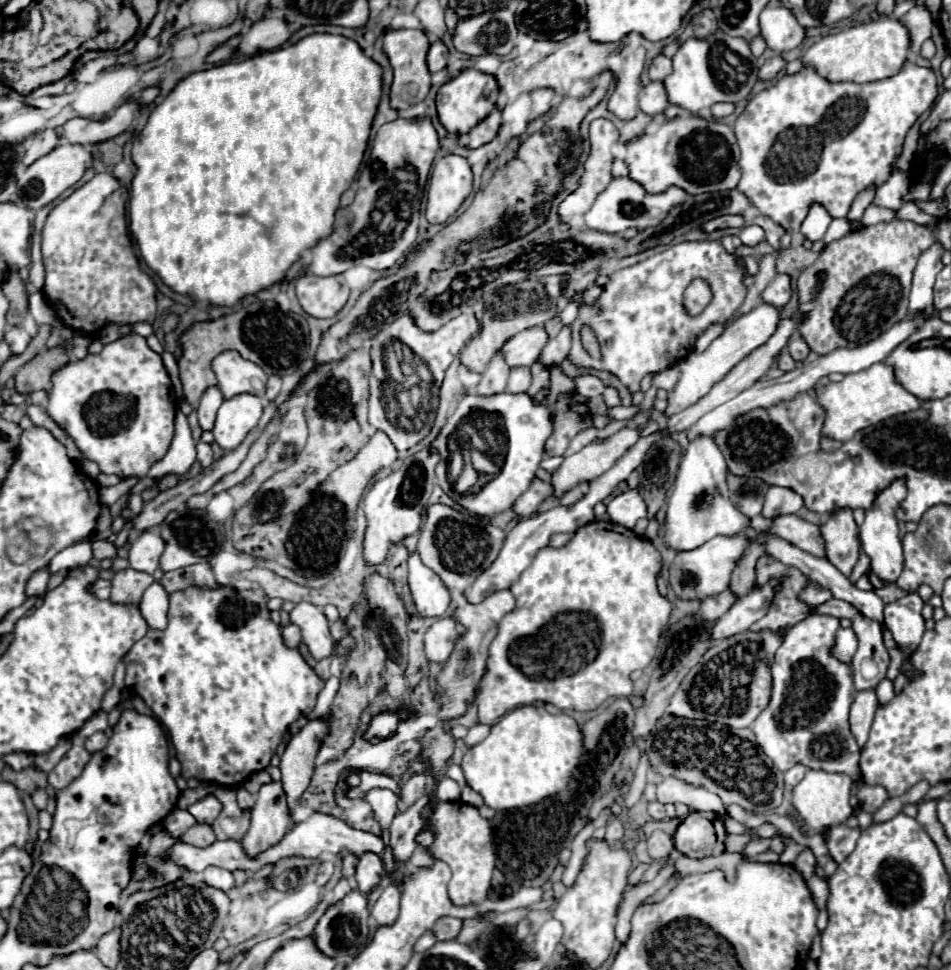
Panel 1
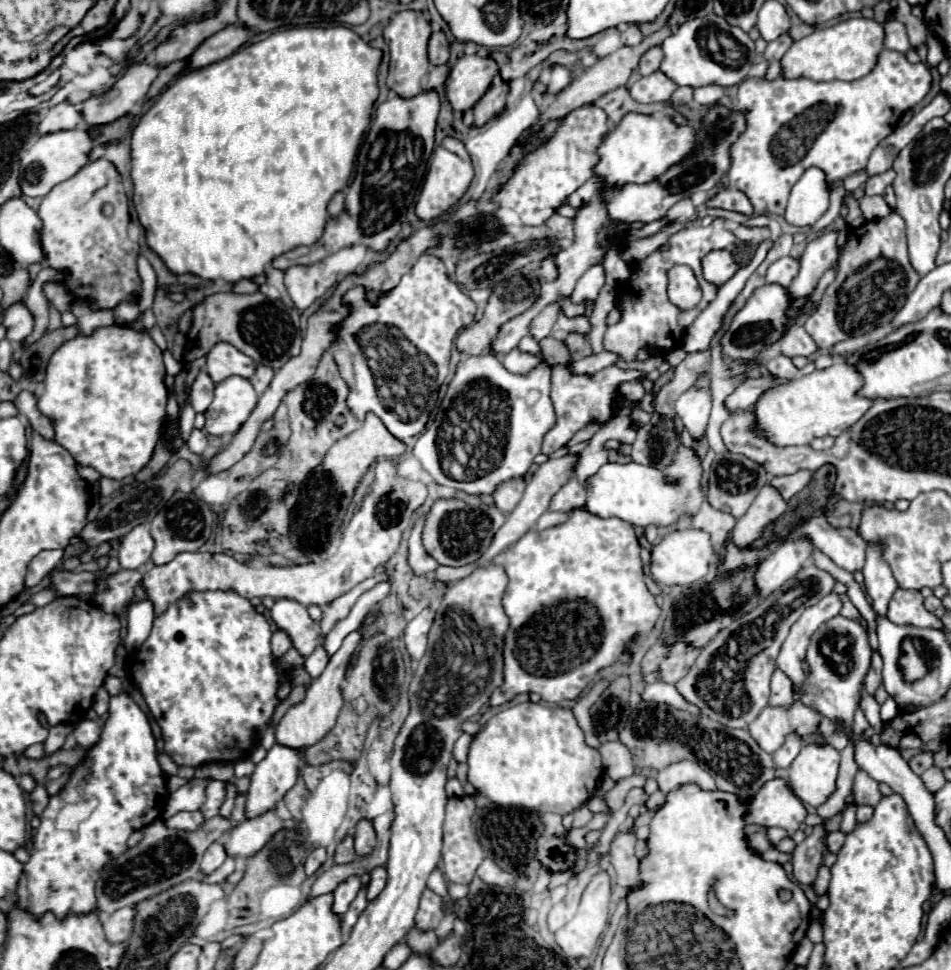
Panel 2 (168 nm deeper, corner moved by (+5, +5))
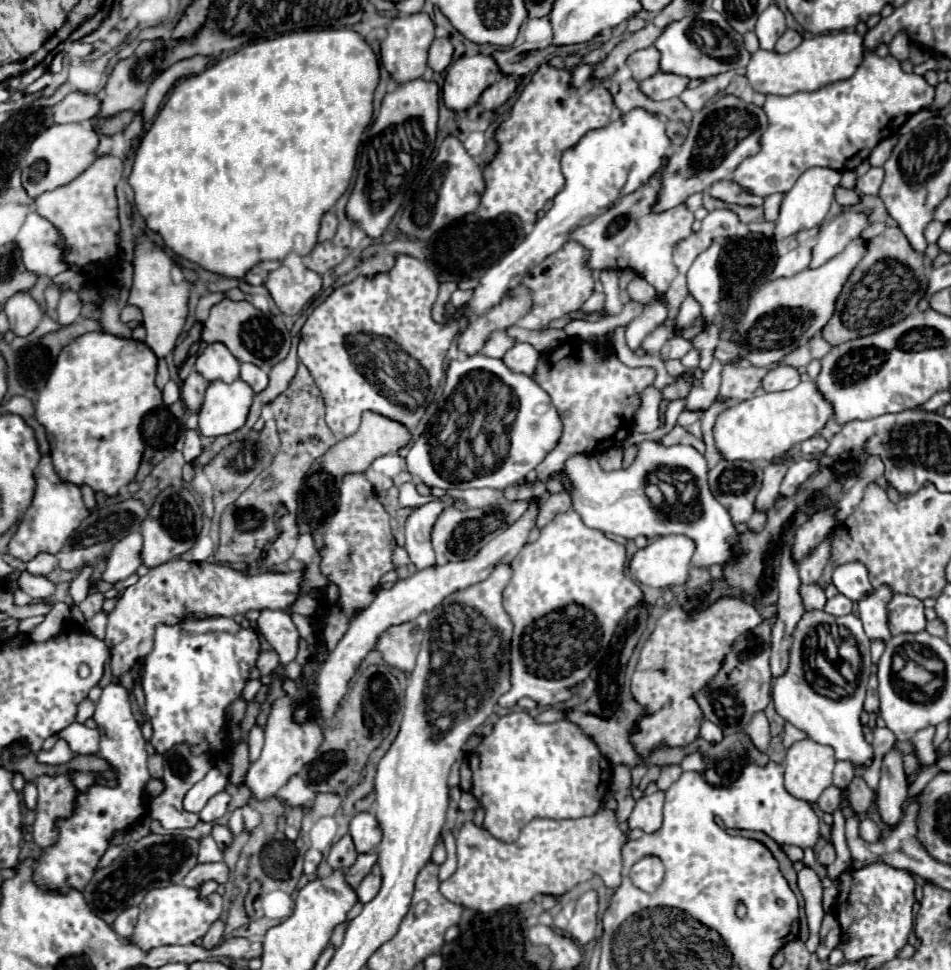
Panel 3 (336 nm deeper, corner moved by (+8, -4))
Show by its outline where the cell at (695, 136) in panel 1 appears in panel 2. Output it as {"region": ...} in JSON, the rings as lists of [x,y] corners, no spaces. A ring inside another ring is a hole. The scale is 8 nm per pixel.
{"region":[[[627,113],[601,143],[601,161],[595,165],[595,175],[605,177],[605,187],[623,187],[627,183],[651,183],[653,179],[661,177],[669,167],[673,167],[673,163],[681,163],[681,159],[693,155],[697,147],[697,127],[693,125],[677,125],[669,115],[653,117]]]}

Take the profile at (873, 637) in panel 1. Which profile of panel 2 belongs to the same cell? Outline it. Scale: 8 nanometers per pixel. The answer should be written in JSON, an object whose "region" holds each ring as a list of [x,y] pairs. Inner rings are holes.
{"region":[[[873,651],[873,657],[871,657],[871,667],[869,667],[869,671],[867,671],[867,675],[865,675],[865,681],[863,681],[863,685],[865,685],[865,691],[867,693],[875,693],[875,689],[879,687],[879,683],[881,683],[881,667],[883,667],[883,661],[881,661],[881,655],[879,655],[879,651]]]}

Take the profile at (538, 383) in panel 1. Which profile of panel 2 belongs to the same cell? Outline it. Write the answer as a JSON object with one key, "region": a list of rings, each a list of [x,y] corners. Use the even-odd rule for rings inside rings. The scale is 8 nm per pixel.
{"region":[[[529,335],[521,339],[519,349],[525,351],[525,353],[529,353],[529,355],[541,355],[541,347],[539,347],[539,343],[537,343],[533,337],[529,337]]]}

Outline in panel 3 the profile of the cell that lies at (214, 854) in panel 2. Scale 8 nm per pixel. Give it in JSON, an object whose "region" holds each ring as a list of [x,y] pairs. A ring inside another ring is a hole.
{"region":[[[204,836],[198,840],[200,848],[198,848],[198,862],[222,862],[224,854],[218,848],[218,844],[214,842],[214,838]]]}

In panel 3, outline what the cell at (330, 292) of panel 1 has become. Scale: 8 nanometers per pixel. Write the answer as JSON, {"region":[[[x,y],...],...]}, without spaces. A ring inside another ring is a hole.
{"region":[[[280,266],[268,274],[264,286],[284,314],[296,316],[308,306],[312,296],[318,294],[318,290],[322,288],[322,278],[320,274],[306,270],[304,280],[296,282],[292,272],[286,266]]]}

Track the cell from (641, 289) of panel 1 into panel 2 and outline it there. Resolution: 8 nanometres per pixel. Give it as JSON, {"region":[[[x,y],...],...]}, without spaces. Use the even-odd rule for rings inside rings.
{"region":[[[715,219],[709,227],[687,227],[677,231],[669,241],[665,249],[657,249],[647,259],[631,265],[631,275],[625,281],[625,285],[617,291],[617,307],[621,311],[619,323],[607,327],[603,337],[603,349],[619,355],[623,361],[633,361],[637,353],[645,347],[649,355],[665,355],[677,347],[683,345],[687,327],[695,321],[695,317],[715,299],[717,287],[713,283],[705,283],[701,279],[701,259],[715,249],[729,249],[735,245],[735,235],[723,227],[723,219]],[[675,265],[689,265],[703,285],[703,299],[701,303],[691,311],[681,311],[671,305],[667,299],[667,271]]]}

